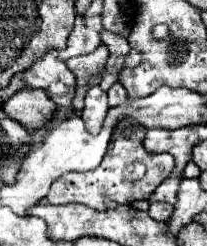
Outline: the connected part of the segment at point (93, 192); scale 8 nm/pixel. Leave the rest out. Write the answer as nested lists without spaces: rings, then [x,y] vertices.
[[[117,125],[117,133],[113,133],[113,141],[109,141],[109,149],[101,165],[93,171],[85,173],[65,173],[59,177],[49,191],[51,205],[65,203],[83,203],[91,209],[105,211],[119,205],[127,205],[135,199],[149,199],[151,193],[173,173],[173,157],[169,153],[147,153],[141,141],[145,139],[147,129],[137,129],[137,125]]]

